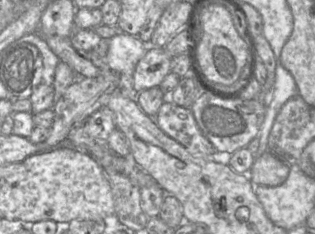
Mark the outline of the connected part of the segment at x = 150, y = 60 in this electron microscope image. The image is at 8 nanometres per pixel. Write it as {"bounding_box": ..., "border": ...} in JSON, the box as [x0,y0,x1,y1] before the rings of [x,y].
{"bounding_box":[133,48,171,93],"border":[[[149,48],[136,65],[133,73],[133,89],[136,93],[159,87],[171,72],[171,57],[164,48]]]}

